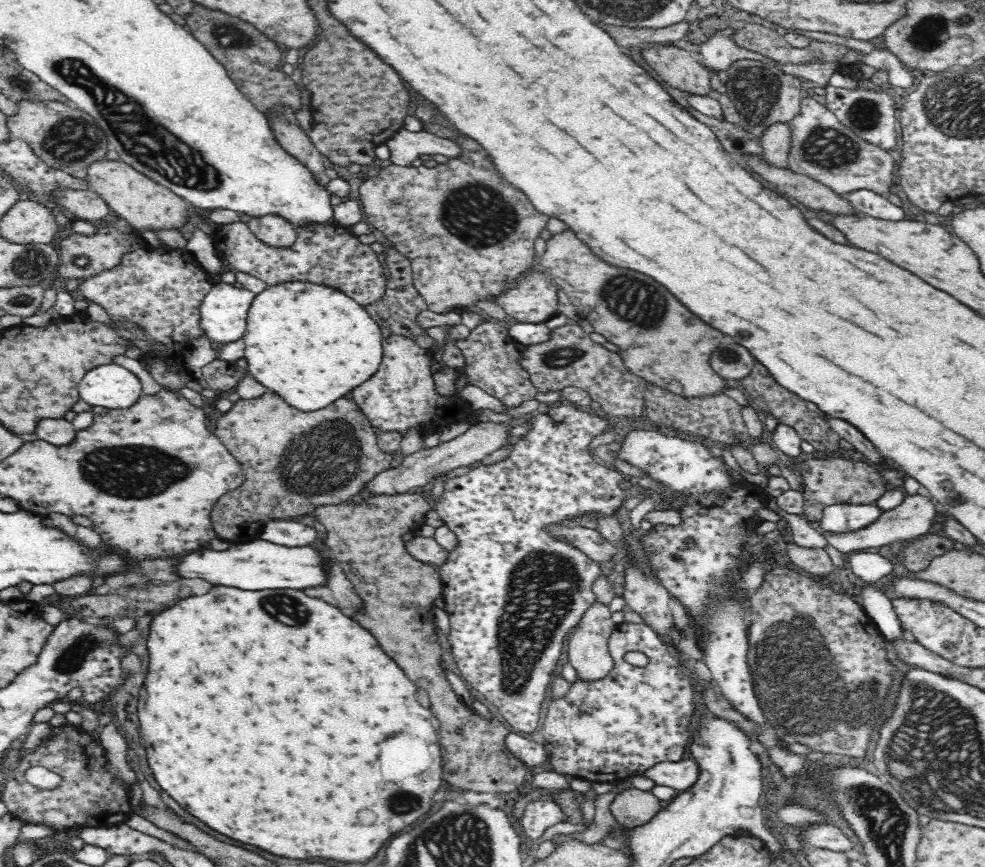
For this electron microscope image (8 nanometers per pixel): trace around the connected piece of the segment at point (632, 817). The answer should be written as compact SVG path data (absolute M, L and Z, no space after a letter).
M624 788L616 794L616 798L610 802L610 812L618 820L620 826L626 830L632 830L636 826L646 824L662 810L660 800L648 792L638 788Z

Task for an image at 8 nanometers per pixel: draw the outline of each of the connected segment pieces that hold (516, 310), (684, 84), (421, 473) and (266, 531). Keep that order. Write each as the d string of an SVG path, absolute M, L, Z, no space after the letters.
M532 270L532 276L522 284L522 288L502 296L498 304L516 322L544 324L558 314L558 288L550 284L546 272Z
M658 46L658 48L646 48L642 52L648 66L652 66L662 80L682 92L688 92L690 96L710 98L712 82L710 82L710 70L696 64L690 52L674 46Z
M478 422L474 426L470 424L470 430L456 436L454 440L442 442L434 448L424 448L420 452L414 452L414 454L406 456L406 460L400 468L392 468L392 470L386 470L382 474L370 478L368 482L364 482L360 486L360 490L356 494L362 494L366 498L370 498L370 496L400 496L400 494L410 492L416 486L426 486L432 478L436 480L440 474L448 474L454 468L472 466L474 462L482 462L486 456L500 450L510 440L510 438L506 438L508 430L512 430L512 428L510 426L494 426L494 424L478 424Z
M288 518L288 520L270 520L266 522L258 534L258 540L268 540L274 544L284 546L302 546L312 542L322 542L318 538L318 530L314 526L306 526L300 522L300 518Z

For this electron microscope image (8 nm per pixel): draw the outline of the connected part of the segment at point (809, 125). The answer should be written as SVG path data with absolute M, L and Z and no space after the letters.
M802 98L800 112L788 120L792 128L790 136L790 148L786 166L788 170L814 178L840 196L846 196L852 190L874 190L878 194L890 194L892 186L892 168L894 158L888 152L882 152L880 148L868 144L866 140L858 138L854 132L850 132L826 106L818 104L816 100Z

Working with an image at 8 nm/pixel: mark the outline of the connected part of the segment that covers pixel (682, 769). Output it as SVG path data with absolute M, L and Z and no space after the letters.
M692 760L660 762L654 768L646 770L644 776L650 778L656 786L670 786L674 790L688 790L698 778L698 768Z

